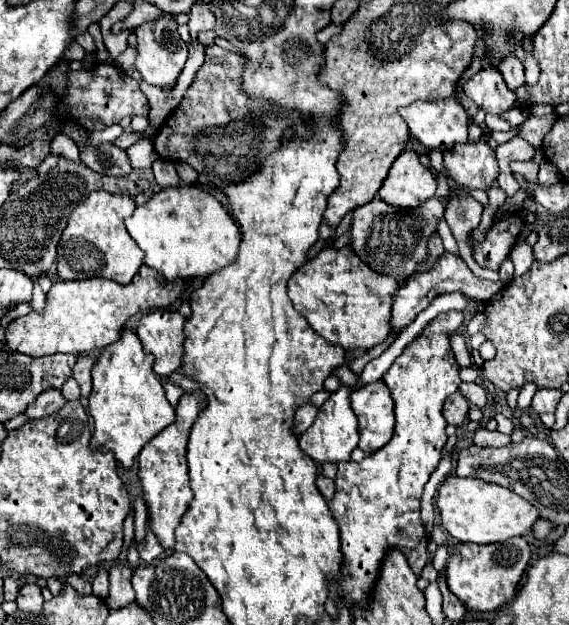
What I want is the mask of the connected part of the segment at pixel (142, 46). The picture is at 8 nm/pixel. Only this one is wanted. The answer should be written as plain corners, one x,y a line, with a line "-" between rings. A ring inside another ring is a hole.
163,16
159,20
141,24
139,28
135,28
133,32
137,36
137,56
135,56
135,68
141,72
141,78
157,88
167,88
171,86
187,60
187,44
181,40
179,32
177,32
177,24
173,20
169,20
169,16

